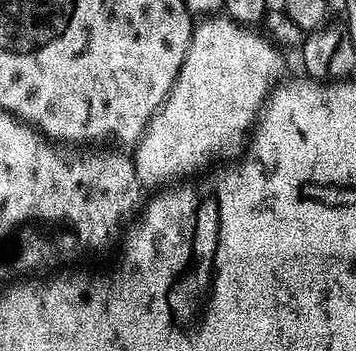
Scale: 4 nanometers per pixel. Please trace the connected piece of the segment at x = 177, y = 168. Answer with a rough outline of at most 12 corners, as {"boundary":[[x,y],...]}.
{"boundary":[[226,16],[191,31],[133,150],[144,191],[244,153],[283,58]]}

